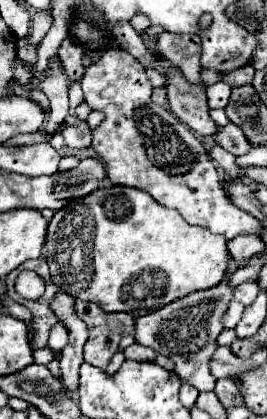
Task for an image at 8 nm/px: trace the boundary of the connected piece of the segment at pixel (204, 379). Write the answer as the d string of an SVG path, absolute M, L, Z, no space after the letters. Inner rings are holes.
M226 275L226 279L210 291L196 291L194 295L186 295L186 299L178 299L176 303L170 303L154 313L138 317L134 337L132 335L124 337L120 341L120 351L124 351L136 339L136 343L154 349L158 355L170 357L176 363L176 373L180 375L180 379L188 381L198 391L212 391L216 379L210 375L210 355L218 347L216 337L224 329L222 317L226 313L228 303L232 301L232 295L234 289L228 287L228 275Z

